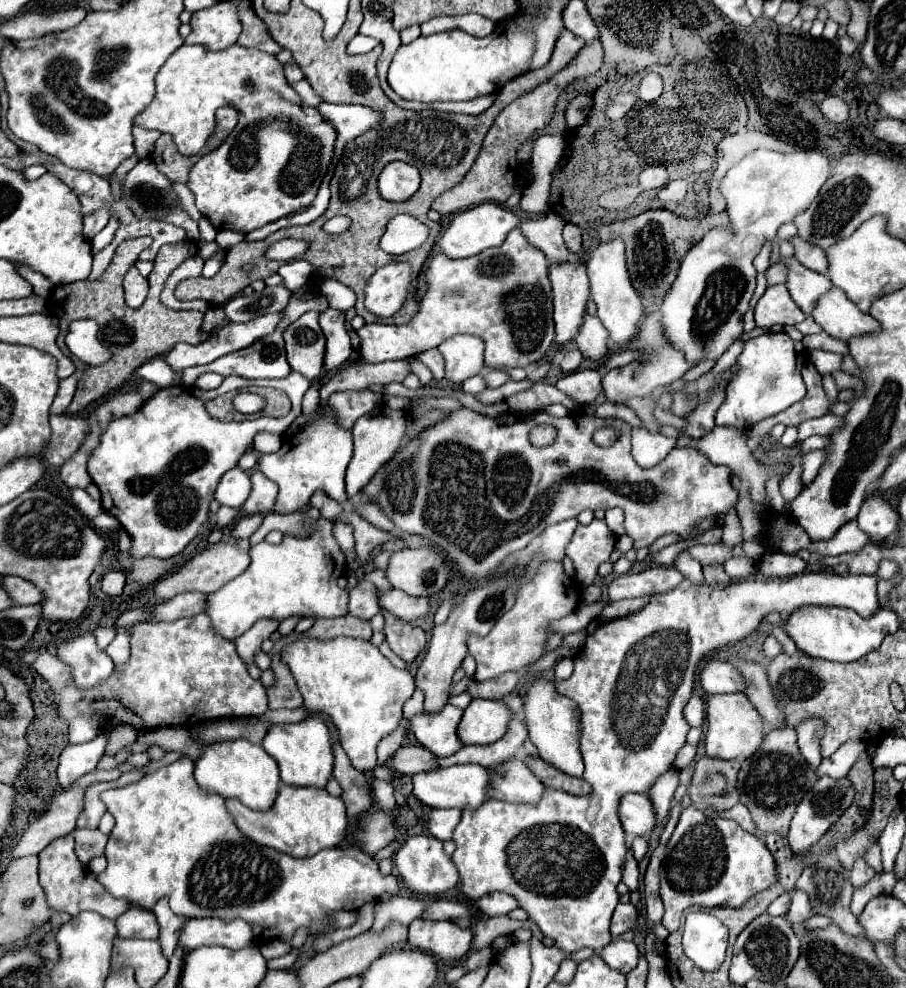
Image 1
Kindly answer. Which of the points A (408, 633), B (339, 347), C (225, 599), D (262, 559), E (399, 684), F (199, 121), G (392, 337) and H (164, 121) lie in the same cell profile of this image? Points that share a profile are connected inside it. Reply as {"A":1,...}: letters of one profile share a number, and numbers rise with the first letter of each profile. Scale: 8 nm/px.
{"A":1,"B":2,"C":3,"D":3,"E":4,"F":5,"G":6,"H":5}

